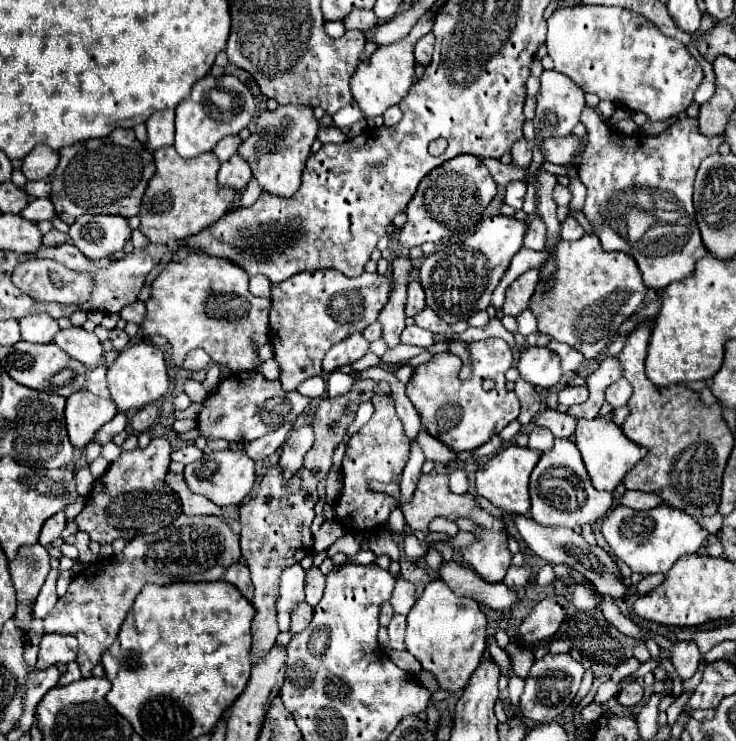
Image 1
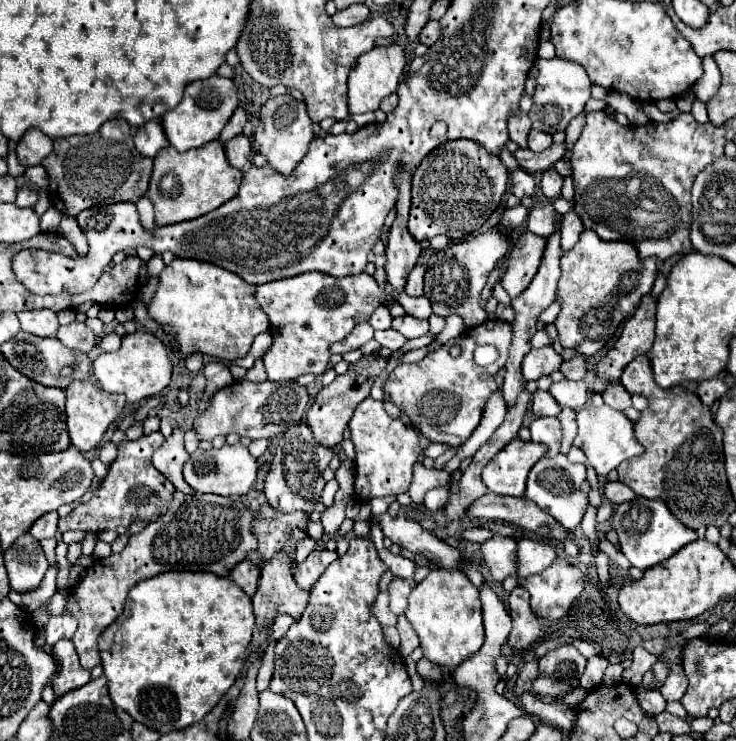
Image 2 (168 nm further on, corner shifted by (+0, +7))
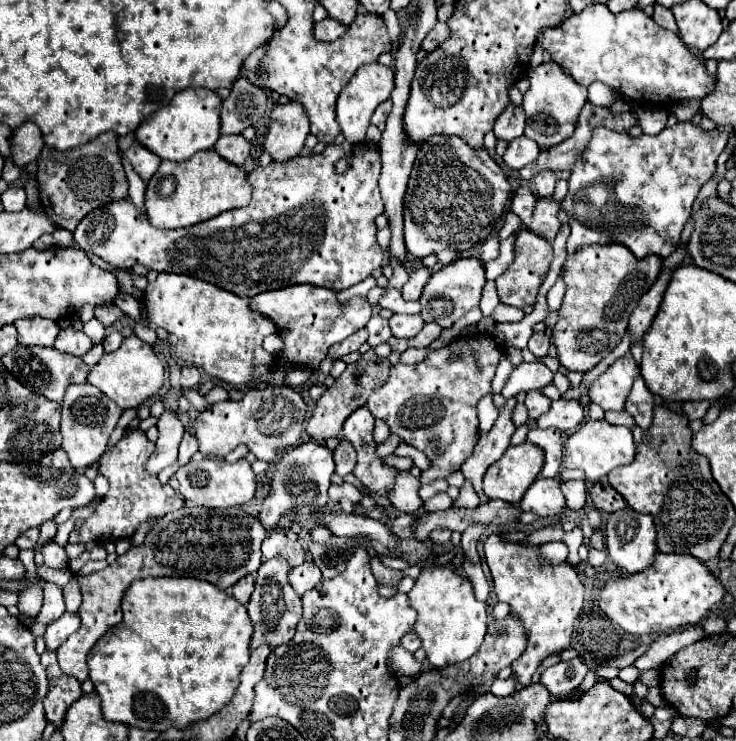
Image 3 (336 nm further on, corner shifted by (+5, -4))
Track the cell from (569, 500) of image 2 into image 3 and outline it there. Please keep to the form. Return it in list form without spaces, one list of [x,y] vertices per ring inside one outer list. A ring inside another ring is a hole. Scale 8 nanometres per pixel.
[[[537,479],[523,499],[519,501],[521,511],[531,511],[535,515],[553,517],[561,515],[565,509],[565,495],[561,491],[561,481],[557,479]]]

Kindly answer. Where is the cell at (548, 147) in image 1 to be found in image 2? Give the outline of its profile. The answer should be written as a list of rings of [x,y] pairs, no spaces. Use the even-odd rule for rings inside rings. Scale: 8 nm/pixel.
[[[532,130],[532,132],[530,132],[528,148],[530,148],[532,152],[542,152],[542,150],[546,150],[548,146],[552,146],[552,134],[546,134],[546,132],[540,132],[540,130]]]

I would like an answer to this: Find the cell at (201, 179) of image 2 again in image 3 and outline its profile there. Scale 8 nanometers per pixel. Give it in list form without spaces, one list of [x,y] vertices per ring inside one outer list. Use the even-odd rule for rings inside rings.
[[[213,149],[199,151],[183,163],[161,161],[161,167],[147,183],[145,211],[155,227],[179,229],[207,221],[223,211],[245,207],[251,201],[251,183],[243,167],[235,167],[221,159]]]

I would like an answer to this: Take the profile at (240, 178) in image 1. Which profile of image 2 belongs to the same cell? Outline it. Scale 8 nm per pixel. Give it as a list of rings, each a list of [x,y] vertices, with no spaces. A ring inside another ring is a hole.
[[[240,134],[240,136],[236,136],[234,140],[226,142],[226,144],[224,144],[224,150],[226,150],[228,162],[230,162],[234,168],[242,170],[242,168],[246,168],[248,160],[250,160],[250,154],[252,154],[250,138],[244,136],[244,134]]]

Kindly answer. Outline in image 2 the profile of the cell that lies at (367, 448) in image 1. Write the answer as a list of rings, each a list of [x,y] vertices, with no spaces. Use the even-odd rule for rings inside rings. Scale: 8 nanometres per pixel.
[[[366,398],[358,404],[352,420],[350,420],[350,440],[354,442],[356,450],[356,480],[354,480],[354,494],[358,500],[368,502],[378,496],[388,494],[402,494],[408,492],[412,480],[412,466],[420,454],[418,432],[406,426],[402,420],[396,420],[386,414],[382,402],[374,398]]]

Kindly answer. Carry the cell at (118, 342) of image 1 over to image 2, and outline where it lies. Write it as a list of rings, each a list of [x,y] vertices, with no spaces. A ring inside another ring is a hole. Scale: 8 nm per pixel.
[[[108,332],[108,334],[102,338],[100,348],[102,348],[104,352],[112,352],[112,350],[118,350],[120,344],[122,344],[122,336],[118,336],[116,332]]]

